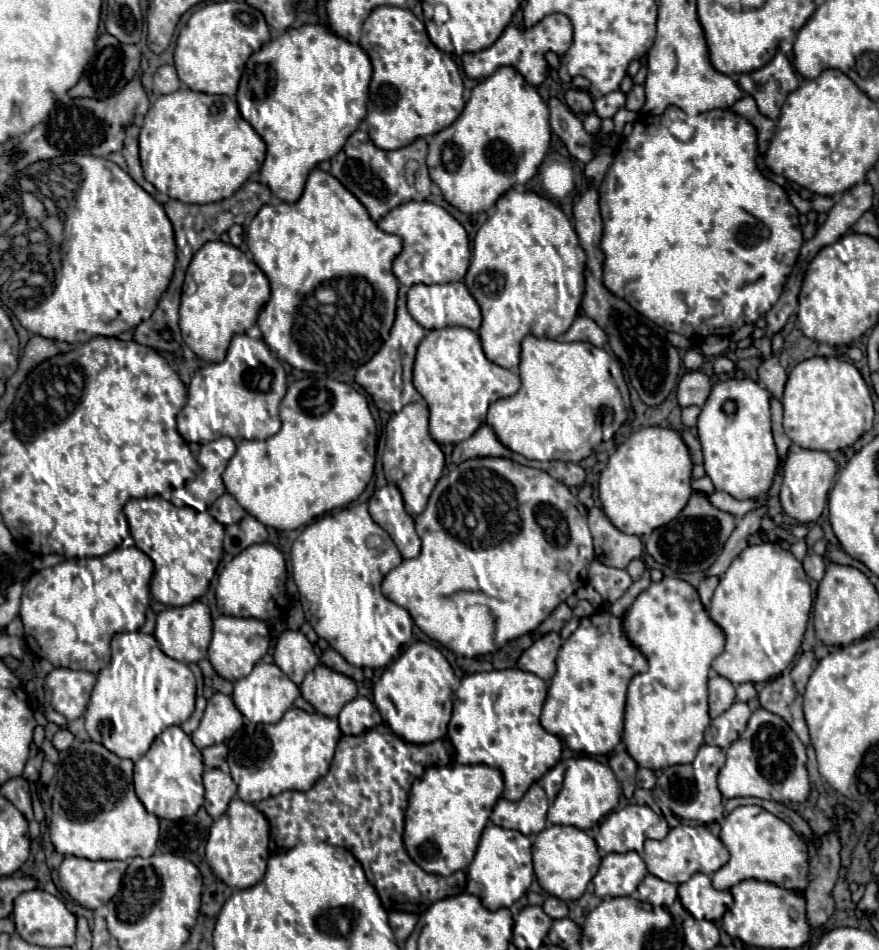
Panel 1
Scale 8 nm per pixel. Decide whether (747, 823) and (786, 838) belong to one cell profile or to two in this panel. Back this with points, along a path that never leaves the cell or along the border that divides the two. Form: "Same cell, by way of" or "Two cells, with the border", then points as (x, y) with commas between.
Same cell, by way of (764, 848)

